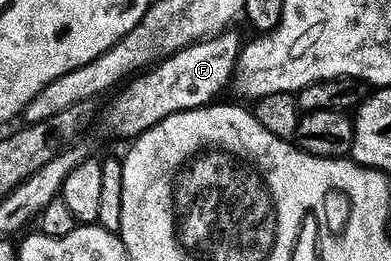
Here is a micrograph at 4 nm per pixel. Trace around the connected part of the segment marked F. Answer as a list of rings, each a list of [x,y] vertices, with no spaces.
[[[229,30],[200,44],[191,44],[133,79],[123,89],[125,92],[109,106],[104,116],[105,126],[127,142],[132,142],[174,114],[217,103],[223,97],[220,95],[233,83],[236,64],[240,61],[242,40],[234,33]]]

